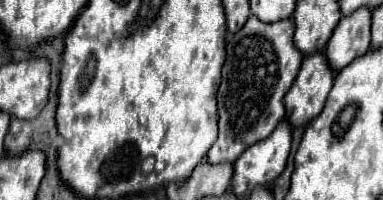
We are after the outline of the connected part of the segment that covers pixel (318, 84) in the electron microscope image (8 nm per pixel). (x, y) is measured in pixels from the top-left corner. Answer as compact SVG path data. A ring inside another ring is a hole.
M316 52L316 56L306 56L304 64L288 90L288 96L284 96L286 106L286 120L292 128L306 126L312 118L316 118L324 102L328 98L328 92L332 88L334 72L328 66L328 60L324 54Z

